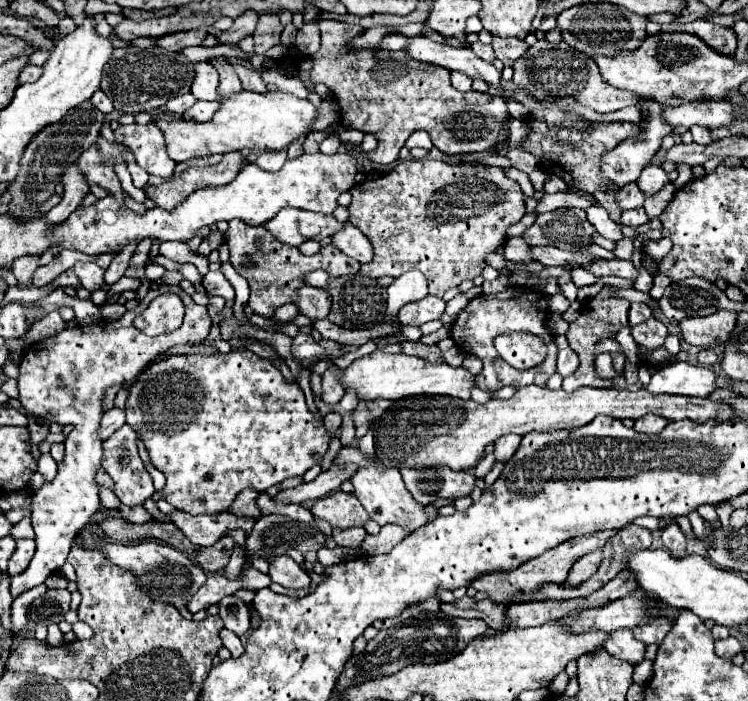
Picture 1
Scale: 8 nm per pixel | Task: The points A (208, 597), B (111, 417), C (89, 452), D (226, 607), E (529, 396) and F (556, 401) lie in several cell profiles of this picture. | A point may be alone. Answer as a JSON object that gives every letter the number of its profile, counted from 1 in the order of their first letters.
{"A":1,"B":2,"C":3,"D":4,"E":5,"F":5}

